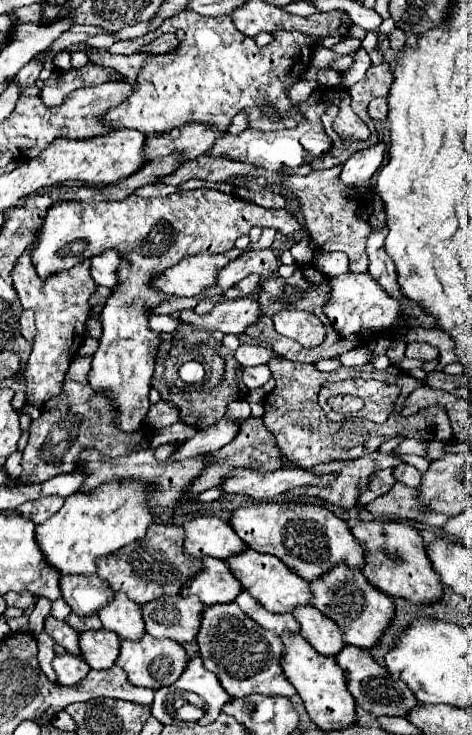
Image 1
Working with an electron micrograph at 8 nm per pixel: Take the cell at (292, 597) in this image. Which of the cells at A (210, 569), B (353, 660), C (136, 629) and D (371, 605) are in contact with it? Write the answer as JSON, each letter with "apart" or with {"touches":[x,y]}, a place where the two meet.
{"A":{"touches":[234,575]},"B":"apart","C":"apart","D":{"touches":[311,592]}}

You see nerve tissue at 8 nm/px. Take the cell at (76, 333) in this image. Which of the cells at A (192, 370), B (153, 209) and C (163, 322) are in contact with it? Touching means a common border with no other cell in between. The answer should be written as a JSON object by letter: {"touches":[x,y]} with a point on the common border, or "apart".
{"A":"apart","B":{"touches":[53,273]},"C":"apart"}

